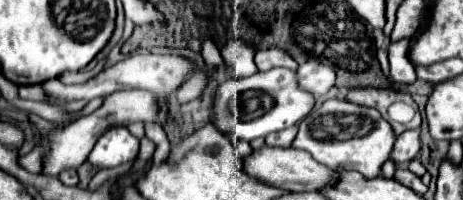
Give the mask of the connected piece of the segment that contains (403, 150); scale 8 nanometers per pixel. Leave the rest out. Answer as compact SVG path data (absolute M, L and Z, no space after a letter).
M410 129L396 137L396 145L390 153L390 159L396 165L406 165L418 155L418 151L420 151L420 129Z

